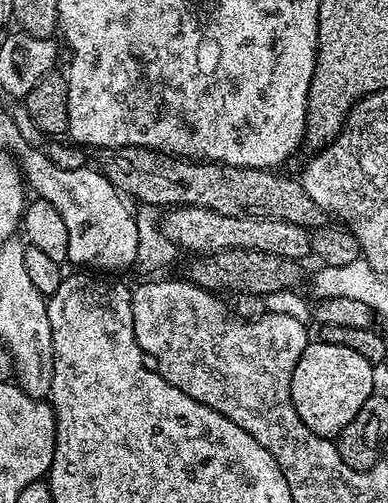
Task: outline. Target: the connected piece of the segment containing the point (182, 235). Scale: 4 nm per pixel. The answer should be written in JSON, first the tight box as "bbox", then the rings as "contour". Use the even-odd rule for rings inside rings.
{"bbox":[162,206,312,262],"contour":[[[176,206],[165,212],[162,216],[162,229],[166,238],[176,244],[177,249],[184,251],[185,248],[189,254],[226,251],[229,248],[254,248],[299,262],[312,256],[311,231],[296,226],[294,222],[255,220],[253,216],[227,216],[214,210],[191,206]]]}

